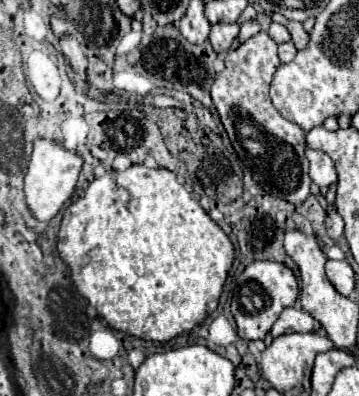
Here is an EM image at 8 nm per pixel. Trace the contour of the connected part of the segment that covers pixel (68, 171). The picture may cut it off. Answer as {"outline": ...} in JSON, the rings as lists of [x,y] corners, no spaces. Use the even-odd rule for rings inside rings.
{"outline":[[[46,139],[34,141],[34,151],[24,177],[24,193],[26,193],[26,205],[38,221],[50,221],[62,209],[62,205],[72,197],[76,179],[80,175],[80,167],[82,167],[82,157],[78,157],[76,153],[66,151],[54,141]]]}

